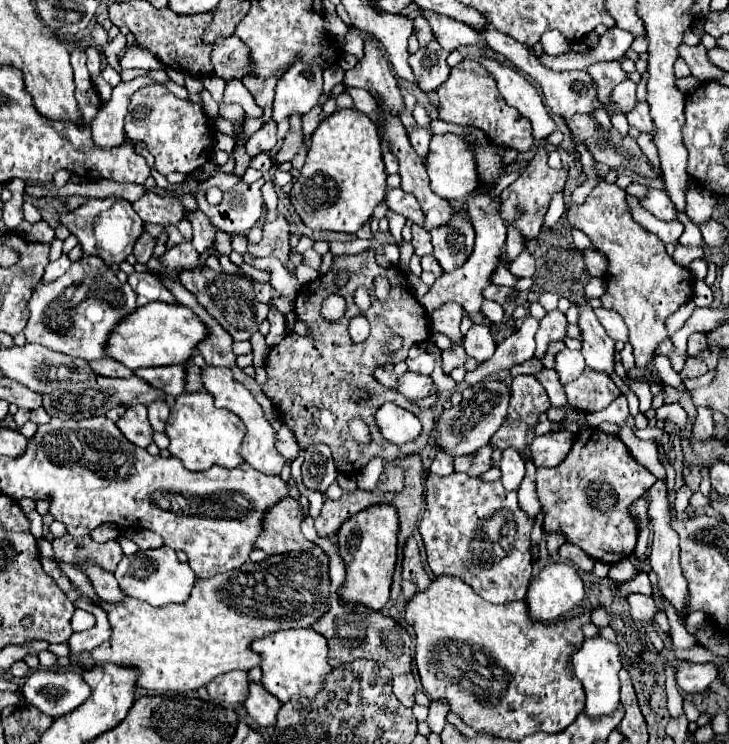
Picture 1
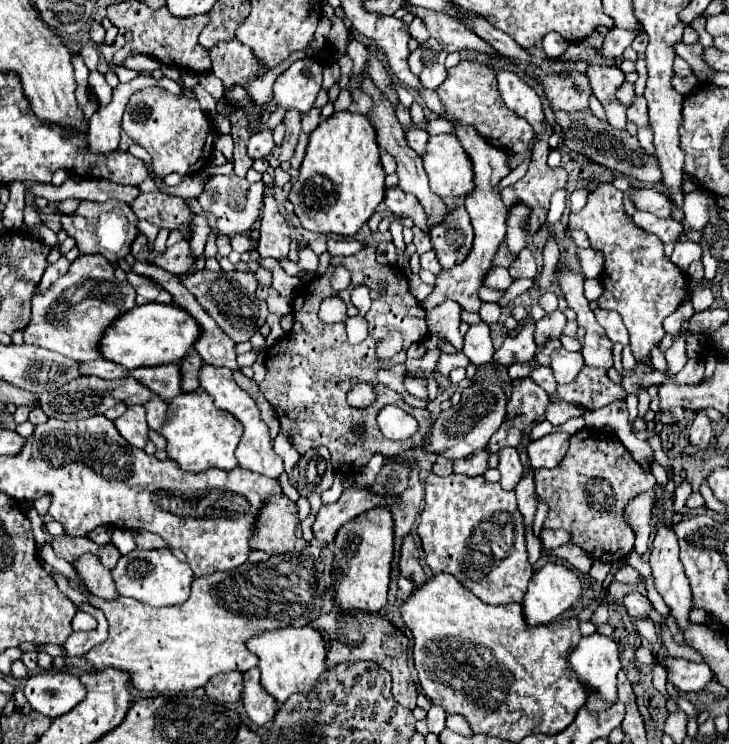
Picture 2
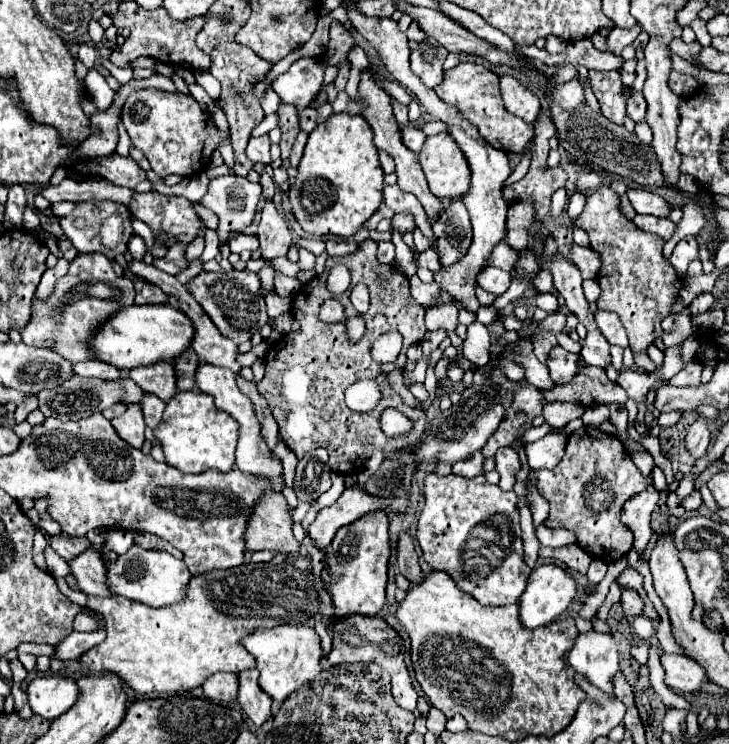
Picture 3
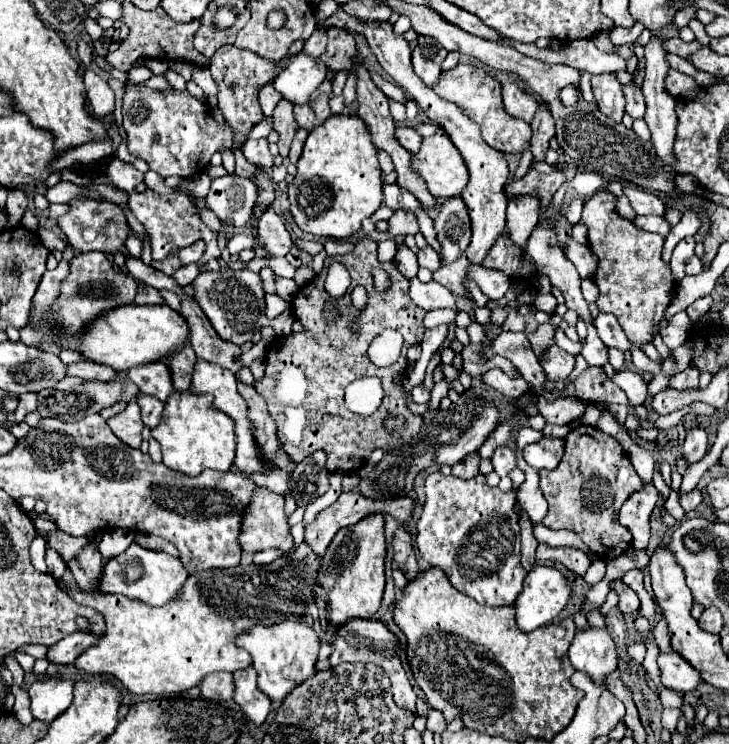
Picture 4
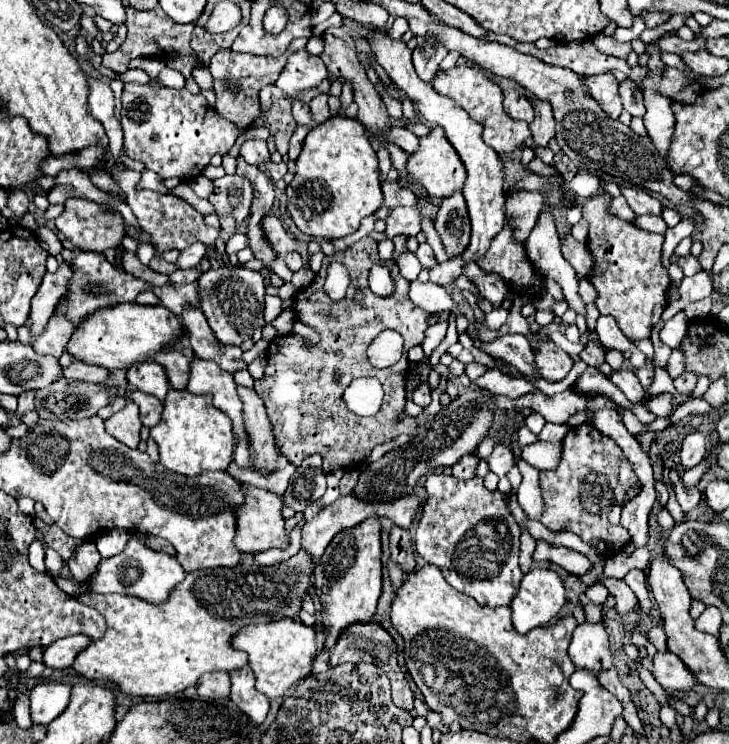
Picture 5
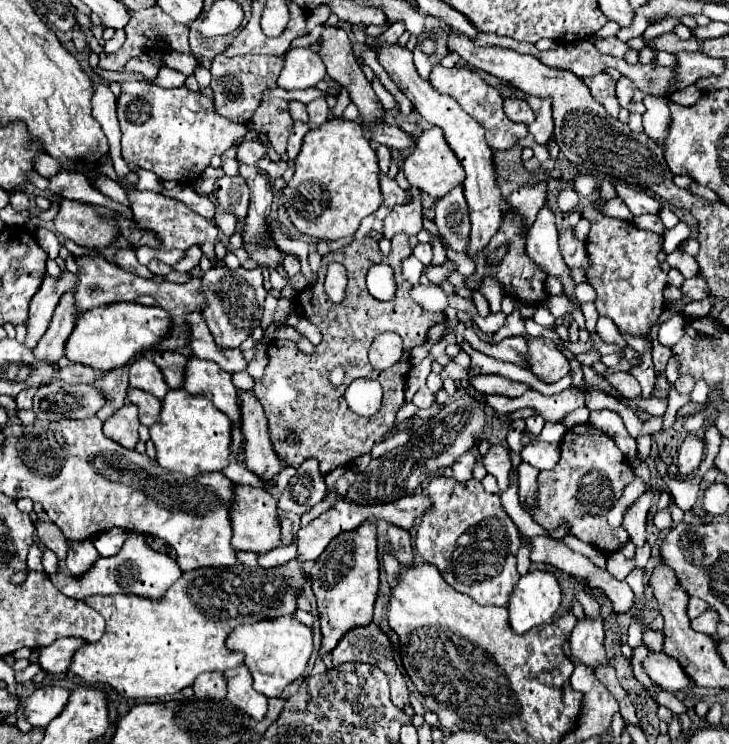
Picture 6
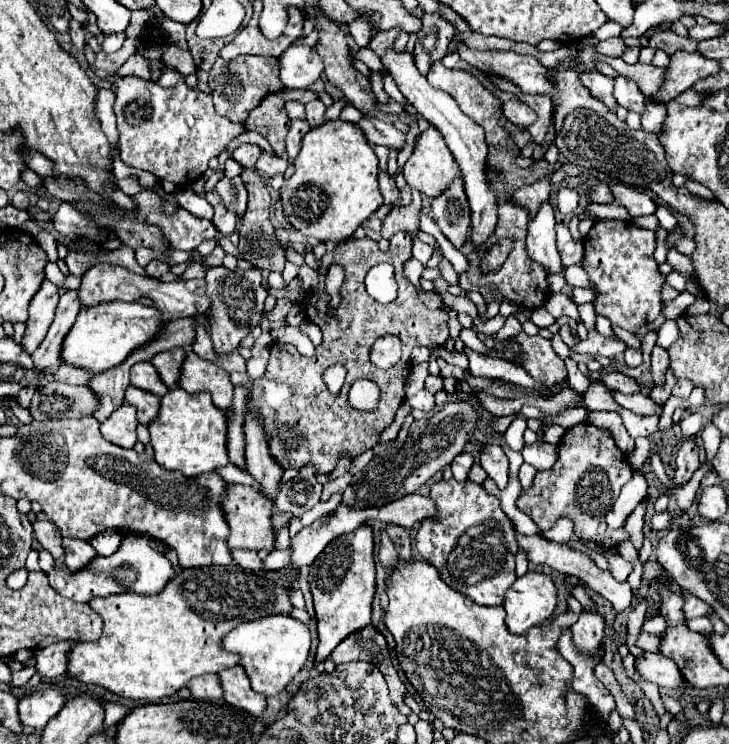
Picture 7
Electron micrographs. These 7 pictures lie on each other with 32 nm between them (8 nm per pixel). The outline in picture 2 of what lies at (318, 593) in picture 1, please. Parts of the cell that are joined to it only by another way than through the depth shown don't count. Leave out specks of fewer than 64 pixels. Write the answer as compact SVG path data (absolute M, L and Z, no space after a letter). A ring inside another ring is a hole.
M306 546L294 554L280 554L272 556L268 562L250 564L244 562L242 566L228 570L228 572L214 572L208 576L194 578L190 588L190 598L178 606L164 606L152 608L134 598L116 598L116 600L102 600L96 596L86 596L78 588L72 588L68 580L56 574L48 564L44 570L54 576L58 588L76 604L92 604L100 608L108 620L108 640L100 646L92 648L84 658L92 664L94 670L102 668L116 668L130 676L130 682L140 692L179 693L192 691L204 686L214 674L220 672L246 672L258 664L258 658L246 648L246 638L252 638L260 632L274 630L280 626L306 626L314 618L318 618L322 608L322 596L326 594L326 586L316 586L316 566L324 564L324 556L316 546Z

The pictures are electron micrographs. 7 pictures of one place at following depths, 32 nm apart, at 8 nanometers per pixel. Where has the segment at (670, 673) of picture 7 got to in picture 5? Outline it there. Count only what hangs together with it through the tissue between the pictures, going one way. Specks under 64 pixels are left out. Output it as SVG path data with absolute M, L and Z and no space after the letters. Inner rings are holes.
M670 652L656 654L652 658L652 664L652 676L666 692L684 692L696 684L694 674L684 666L684 662L678 656Z

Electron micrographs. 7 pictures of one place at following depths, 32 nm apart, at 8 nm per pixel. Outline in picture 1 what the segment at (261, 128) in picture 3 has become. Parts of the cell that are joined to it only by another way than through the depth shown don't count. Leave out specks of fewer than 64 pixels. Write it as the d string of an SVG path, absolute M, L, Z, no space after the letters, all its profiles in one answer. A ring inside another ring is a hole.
M294 62L276 84L272 122L280 122L292 112L310 112L322 94L322 66L310 66L308 62Z

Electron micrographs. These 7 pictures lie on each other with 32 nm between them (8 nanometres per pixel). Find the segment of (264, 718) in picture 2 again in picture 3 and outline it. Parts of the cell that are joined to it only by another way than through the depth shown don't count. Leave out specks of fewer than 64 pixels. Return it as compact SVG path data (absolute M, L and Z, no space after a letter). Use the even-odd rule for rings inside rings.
M256 668L238 672L238 698L236 700L256 726L262 726L272 716L272 698L264 690L260 690Z

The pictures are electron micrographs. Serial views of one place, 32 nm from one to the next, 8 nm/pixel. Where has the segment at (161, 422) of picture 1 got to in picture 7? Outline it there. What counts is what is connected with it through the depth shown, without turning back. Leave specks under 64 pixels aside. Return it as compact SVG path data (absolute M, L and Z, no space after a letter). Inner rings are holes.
M128 386L126 388L126 402L132 404L138 412L138 422L140 424L150 424L154 420L154 416L158 414L160 408L160 398L156 394L150 394L146 390L140 390L136 386Z

